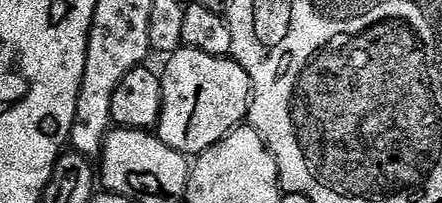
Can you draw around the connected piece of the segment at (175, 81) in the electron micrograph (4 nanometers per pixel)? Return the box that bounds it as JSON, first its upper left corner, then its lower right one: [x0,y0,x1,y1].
[156,47,252,157]

